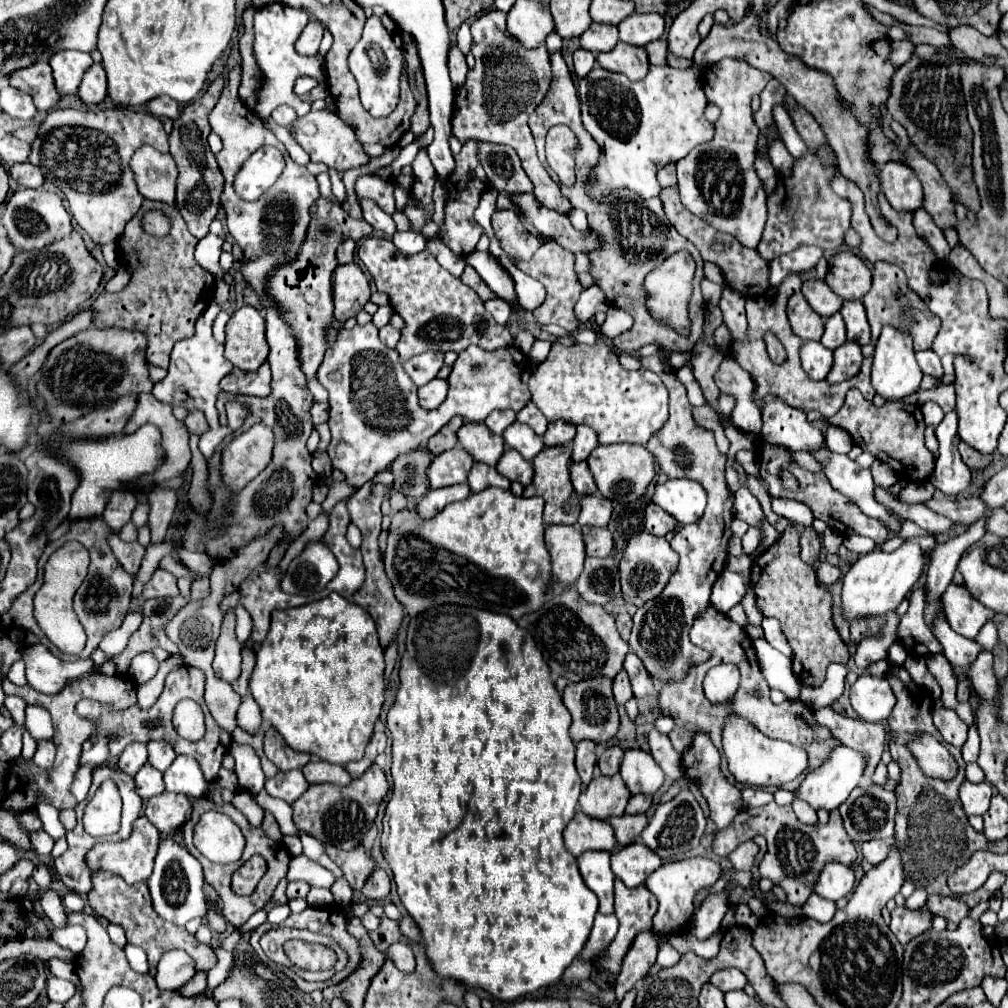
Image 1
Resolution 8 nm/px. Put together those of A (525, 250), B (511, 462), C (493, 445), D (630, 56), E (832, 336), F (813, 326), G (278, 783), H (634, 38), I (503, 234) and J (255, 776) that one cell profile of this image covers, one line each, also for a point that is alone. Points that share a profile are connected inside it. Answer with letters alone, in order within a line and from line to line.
A I
B
C
D
E
F
G
H
J

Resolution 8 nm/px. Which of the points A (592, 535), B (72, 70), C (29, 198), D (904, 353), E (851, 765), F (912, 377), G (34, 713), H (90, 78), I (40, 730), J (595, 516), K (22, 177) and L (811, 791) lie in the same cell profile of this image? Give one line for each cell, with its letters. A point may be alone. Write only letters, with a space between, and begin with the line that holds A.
A
B
C
D F
E L
G I
H
J
K

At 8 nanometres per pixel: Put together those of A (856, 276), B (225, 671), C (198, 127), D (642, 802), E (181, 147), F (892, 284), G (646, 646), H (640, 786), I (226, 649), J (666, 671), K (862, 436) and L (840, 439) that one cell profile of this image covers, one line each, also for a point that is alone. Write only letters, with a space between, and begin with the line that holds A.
A
B I
C E
D
F
G J
H
K
L

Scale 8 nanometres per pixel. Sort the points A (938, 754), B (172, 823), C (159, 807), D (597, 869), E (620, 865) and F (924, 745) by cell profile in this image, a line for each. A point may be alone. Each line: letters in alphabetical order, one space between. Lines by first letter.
A F
B C
D
E

